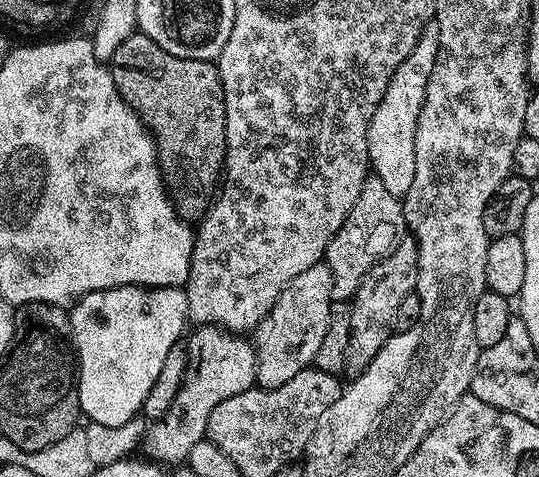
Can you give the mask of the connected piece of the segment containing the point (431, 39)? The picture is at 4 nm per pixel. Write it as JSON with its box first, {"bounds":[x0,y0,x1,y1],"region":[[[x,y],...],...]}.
{"bounds":[367,22,439,197],"region":[[[431,22],[423,29],[407,61],[403,61],[403,65],[395,69],[383,93],[383,101],[379,101],[367,131],[372,174],[383,181],[383,185],[387,185],[391,194],[398,197],[403,197],[407,189],[411,189],[411,181],[415,181],[415,129],[427,93],[427,81],[431,77],[431,69],[435,69],[438,53],[439,29],[436,22]]]}

